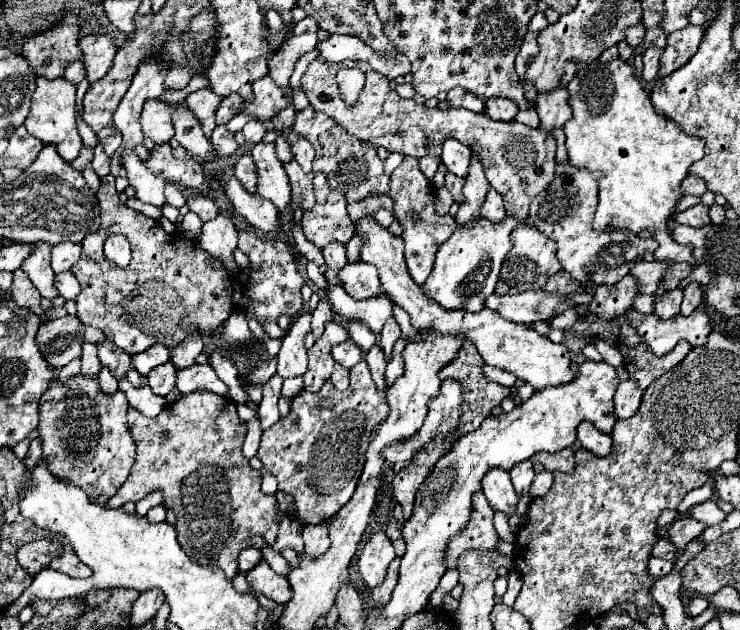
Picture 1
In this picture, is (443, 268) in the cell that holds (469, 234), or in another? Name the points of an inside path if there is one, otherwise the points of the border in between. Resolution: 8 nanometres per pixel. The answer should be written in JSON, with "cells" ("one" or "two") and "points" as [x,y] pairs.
{"cells":"one","points":[[443,256]]}

